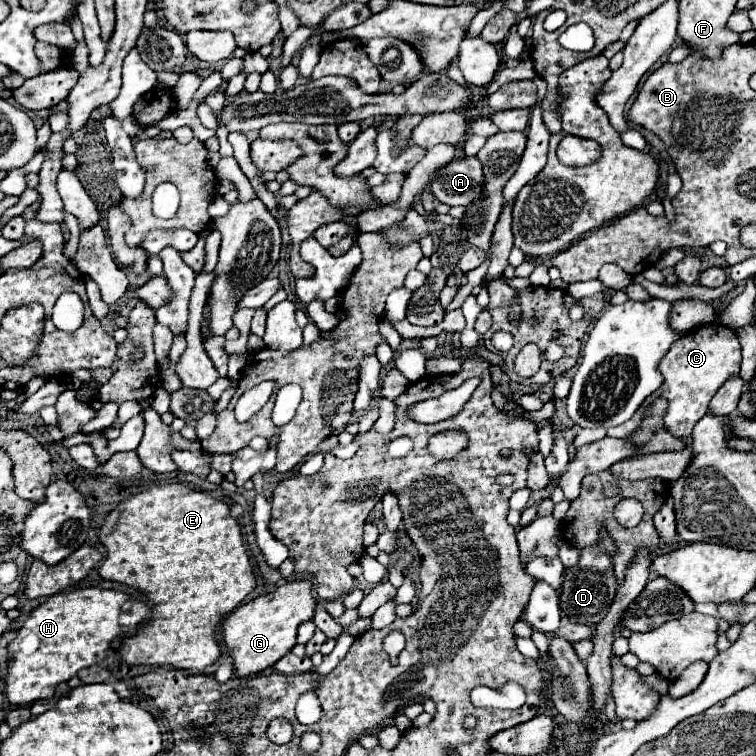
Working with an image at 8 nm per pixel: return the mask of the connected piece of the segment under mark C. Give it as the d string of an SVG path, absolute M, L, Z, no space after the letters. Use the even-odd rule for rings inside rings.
M708 323L698 327L692 333L686 333L678 339L678 343L672 345L672 349L666 353L666 357L660 361L660 371L666 379L666 383L658 389L658 393L652 395L652 399L646 399L646 403L634 413L634 417L618 427L608 429L608 437L626 439L640 427L642 419L646 417L646 409L654 403L654 399L664 397L668 401L668 409L664 415L664 427L674 435L690 435L692 427L704 417L706 407L710 399L716 395L716 391L734 375L740 373L740 341L734 329L722 325L722 323Z

